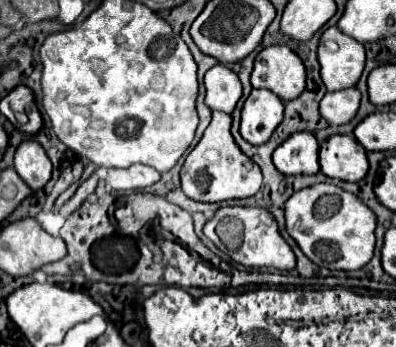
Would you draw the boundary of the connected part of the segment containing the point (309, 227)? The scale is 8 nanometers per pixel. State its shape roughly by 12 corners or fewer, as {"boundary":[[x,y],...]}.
{"boundary":[[331,183],[285,203],[285,229],[319,267],[353,271],[375,213]]}

